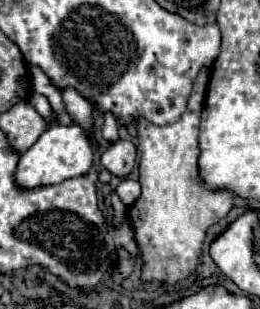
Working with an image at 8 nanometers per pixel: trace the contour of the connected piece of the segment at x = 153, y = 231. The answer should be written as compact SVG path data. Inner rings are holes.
M203 68L199 72L199 80L193 84L193 96L189 98L189 110L173 124L167 126L155 126L147 122L145 118L137 118L137 138L139 138L139 182L141 182L141 196L139 200L129 206L131 214L131 224L135 230L135 240L141 248L143 254L143 280L159 280L167 284L175 284L181 278L187 278L199 264L201 256L201 246L205 240L205 230L219 218L223 218L231 206L233 206L233 192L227 188L213 190L209 188L201 174L199 174L199 124L201 124L201 112L203 112L203 100L205 100L205 90L209 82L209 68Z

